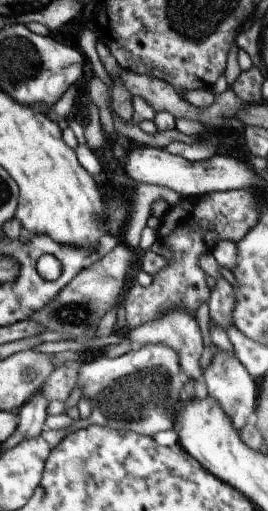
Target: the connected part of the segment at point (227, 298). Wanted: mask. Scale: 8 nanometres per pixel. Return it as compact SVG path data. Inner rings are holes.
M222 277L216 279L213 288L209 289L209 295L206 301L209 326L214 323L225 332L232 325L231 312L234 303L234 293L231 286Z

